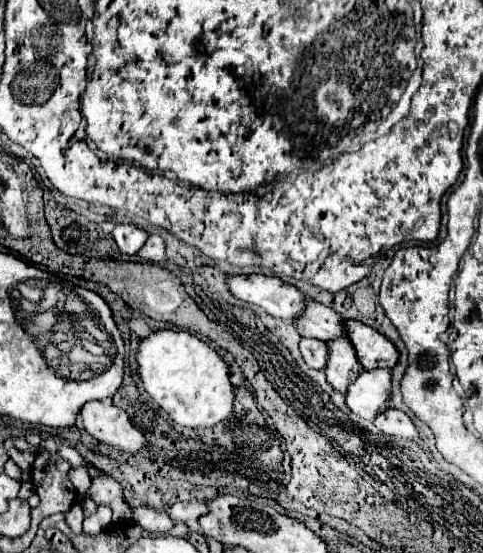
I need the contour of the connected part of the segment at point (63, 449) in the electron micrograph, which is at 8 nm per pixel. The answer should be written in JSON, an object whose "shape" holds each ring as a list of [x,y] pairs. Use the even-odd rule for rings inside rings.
{"shape":[[[58,444],[58,446],[54,448],[54,451],[62,456],[62,458],[68,460],[72,468],[89,465],[75,448],[66,444]]]}

